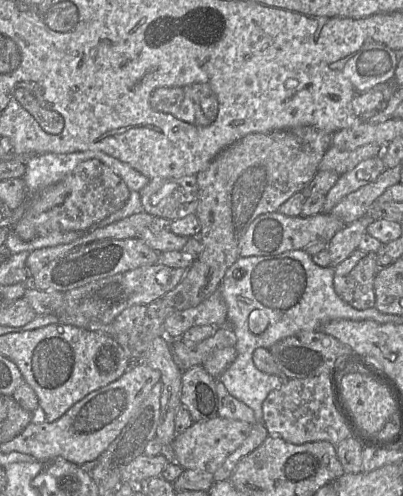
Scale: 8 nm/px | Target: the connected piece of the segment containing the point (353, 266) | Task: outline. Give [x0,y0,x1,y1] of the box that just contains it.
[334,249,379,309]

